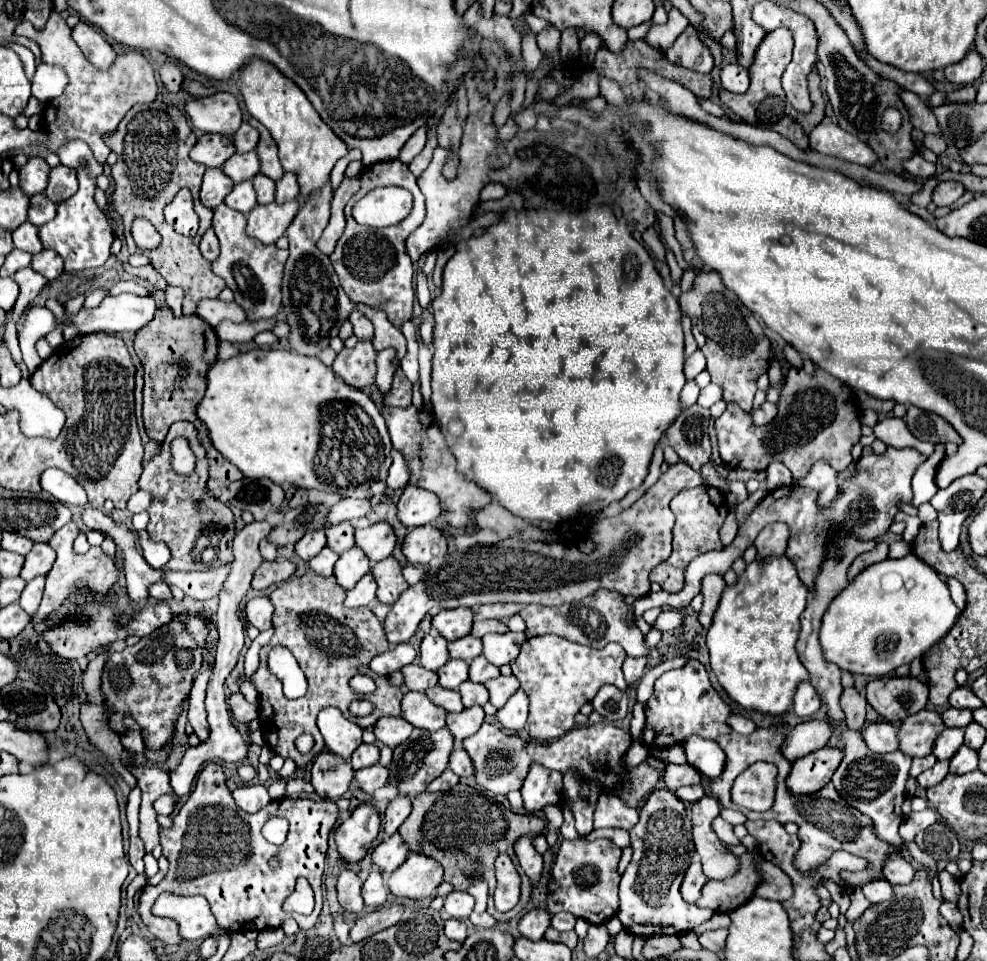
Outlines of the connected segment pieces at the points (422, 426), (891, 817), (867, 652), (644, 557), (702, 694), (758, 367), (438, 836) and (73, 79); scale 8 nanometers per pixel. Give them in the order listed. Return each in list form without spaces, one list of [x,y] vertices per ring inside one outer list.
[[[412,405],[412,407],[406,407],[406,409],[382,407],[382,415],[386,419],[394,449],[398,449],[408,461],[410,485],[424,487],[428,491],[434,491],[440,497],[440,503],[446,511],[444,515],[446,515],[448,525],[452,525],[452,527],[474,525],[472,511],[488,505],[492,501],[492,497],[486,489],[478,487],[474,481],[460,475],[460,471],[456,469],[456,457],[452,455],[450,447],[446,445],[446,439],[440,431],[440,427],[438,427],[438,421],[434,419],[434,413],[430,413],[428,409],[418,411]]]
[[[844,731],[842,733],[842,741],[844,741],[844,759],[840,763],[840,767],[836,769],[832,783],[836,787],[836,791],[858,811],[862,811],[864,815],[868,815],[874,821],[874,829],[876,835],[882,841],[888,841],[894,847],[902,847],[902,839],[898,833],[898,827],[902,823],[902,803],[906,799],[904,795],[904,785],[908,779],[908,771],[910,771],[910,763],[912,759],[906,753],[894,751],[888,755],[878,755],[872,753],[866,745],[866,741],[862,739],[860,733],[856,731]]]
[[[908,553],[900,559],[888,557],[858,573],[854,581],[850,581],[848,587],[830,601],[828,609],[824,611],[818,637],[824,659],[836,663],[842,671],[884,677],[888,673],[894,673],[900,665],[912,663],[912,659],[922,657],[940,637],[944,637],[952,629],[958,613],[960,611],[950,597],[948,585],[932,567],[928,567],[916,555]]]
[[[684,461],[670,465],[670,469],[664,475],[660,475],[658,483],[652,489],[648,489],[642,495],[642,499],[638,499],[628,511],[622,511],[616,517],[600,517],[594,521],[592,541],[596,549],[590,555],[578,551],[578,547],[570,543],[550,545],[550,543],[520,541],[518,537],[498,541],[496,545],[476,545],[464,553],[458,553],[458,557],[448,555],[444,567],[430,569],[420,583],[408,587],[400,595],[400,599],[392,605],[392,611],[384,619],[386,639],[390,641],[392,647],[398,643],[408,643],[410,637],[416,633],[424,615],[428,615],[430,609],[434,607],[452,609],[452,607],[474,607],[474,605],[484,605],[484,603],[522,603],[522,605],[538,603],[538,605],[558,607],[570,601],[580,601],[586,595],[596,593],[598,589],[618,591],[622,595],[632,595],[636,599],[644,597],[650,591],[650,581],[648,581],[650,571],[658,563],[662,563],[672,551],[672,527],[674,527],[674,513],[670,511],[672,497],[680,493],[682,489],[700,487],[702,483],[704,479],[694,469],[690,469]]]
[[[690,659],[682,669],[666,671],[656,681],[654,693],[648,699],[644,711],[646,725],[642,731],[642,741],[648,749],[666,749],[676,743],[688,741],[688,737],[692,735],[716,741],[718,737],[732,733],[732,727],[726,723],[730,707],[720,699],[718,691],[710,685],[704,665],[696,659]]]
[[[704,269],[696,271],[692,289],[684,291],[678,301],[682,313],[690,317],[706,337],[702,353],[706,357],[706,371],[710,373],[712,383],[722,387],[724,401],[734,401],[744,411],[750,411],[756,393],[756,379],[768,371],[768,359],[772,357],[770,341],[754,313],[728,287],[724,287],[716,271]]]
[[[458,783],[446,793],[422,793],[416,795],[412,801],[412,813],[400,827],[402,839],[410,845],[410,851],[424,853],[432,859],[436,859],[444,869],[444,881],[452,883],[454,889],[466,891],[468,885],[474,879],[474,867],[470,865],[470,859],[482,859],[486,865],[484,877],[488,881],[489,899],[487,903],[487,912],[492,915],[497,922],[504,923],[520,913],[527,906],[531,891],[532,883],[528,875],[522,871],[520,865],[518,873],[522,877],[522,899],[514,909],[501,913],[496,910],[494,905],[494,891],[496,887],[494,859],[498,853],[508,853],[514,863],[518,863],[514,855],[514,841],[522,835],[534,835],[542,833],[544,829],[544,819],[536,815],[520,815],[510,809],[506,809],[502,803],[498,803],[494,797],[468,787],[464,783]]]
[[[56,11],[50,13],[48,25],[44,29],[34,29],[32,23],[24,21],[16,27],[16,35],[24,35],[24,37],[36,41],[42,51],[42,61],[50,63],[50,65],[60,65],[70,77],[66,91],[58,99],[50,101],[44,107],[44,133],[48,135],[46,149],[56,153],[56,149],[60,149],[60,145],[80,139],[80,141],[88,143],[96,161],[106,163],[110,149],[104,145],[100,135],[114,131],[118,127],[118,123],[122,121],[122,117],[136,103],[150,103],[156,99],[158,85],[156,85],[150,61],[140,51],[126,49],[116,57],[116,61],[110,69],[106,69],[106,71],[96,69],[82,55],[78,45],[72,41],[70,27]]]

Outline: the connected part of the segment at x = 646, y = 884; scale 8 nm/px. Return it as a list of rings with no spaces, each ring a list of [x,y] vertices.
[[[656,787],[648,795],[644,807],[640,809],[640,821],[636,823],[636,827],[630,829],[630,847],[634,849],[634,857],[620,881],[620,909],[618,909],[618,919],[622,921],[626,931],[642,933],[642,937],[652,937],[666,933],[666,929],[670,927],[670,935],[678,935],[684,933],[686,929],[694,929],[696,925],[708,921],[714,915],[712,909],[698,909],[696,905],[688,905],[680,895],[680,883],[684,879],[684,871],[692,863],[696,851],[692,843],[692,823],[688,809],[672,791]]]

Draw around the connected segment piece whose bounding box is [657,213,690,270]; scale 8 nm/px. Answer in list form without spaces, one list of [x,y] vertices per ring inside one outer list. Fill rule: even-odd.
[[[657,213],[657,217],[658,217],[661,232],[662,232],[661,236],[663,239],[665,239],[667,246],[674,253],[678,264],[683,270],[689,269],[690,266],[686,263],[686,261],[684,261],[681,247],[678,241],[676,240],[676,238],[674,237],[673,218],[667,217],[666,215],[662,213]]]

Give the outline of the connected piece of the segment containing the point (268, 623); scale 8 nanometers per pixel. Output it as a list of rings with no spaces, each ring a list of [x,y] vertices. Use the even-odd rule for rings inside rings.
[[[266,595],[254,597],[246,603],[246,619],[250,625],[254,625],[258,631],[266,631],[272,627],[272,613],[274,607],[270,605],[270,599]]]

